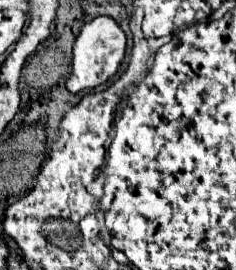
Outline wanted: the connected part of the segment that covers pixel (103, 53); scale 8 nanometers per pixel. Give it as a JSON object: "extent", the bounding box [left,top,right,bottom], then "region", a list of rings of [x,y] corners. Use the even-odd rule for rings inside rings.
{"extent":[66,16,126,94],"region":[[[98,16],[92,22],[88,22],[74,44],[74,58],[72,58],[72,74],[66,80],[66,88],[72,94],[78,94],[82,90],[90,90],[96,88],[100,84],[104,84],[108,78],[112,78],[126,54],[126,34],[124,30],[118,26],[116,20],[108,18],[108,16]]]}

